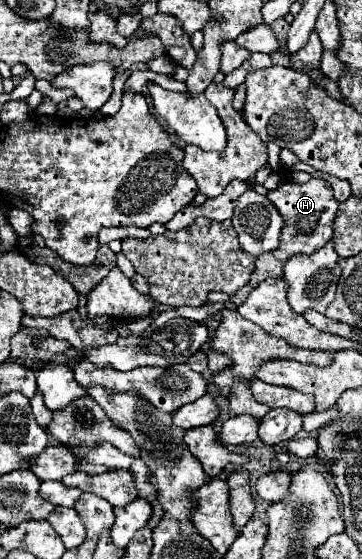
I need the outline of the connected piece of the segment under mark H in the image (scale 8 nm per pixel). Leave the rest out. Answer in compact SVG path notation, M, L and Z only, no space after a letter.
M311 179L307 183L281 183L277 189L267 191L267 197L277 207L277 211L281 213L281 217L285 221L283 231L281 231L281 245L273 253L269 253L271 257L257 257L255 271L251 273L249 285L241 287L237 293L231 295L231 301L235 305L241 305L247 299L249 291L253 291L263 279L281 277L283 275L283 263L291 255L315 251L315 249L323 247L327 241L331 241L331 235L333 235L333 219L337 215L339 203L333 197L331 185L327 181L323 181L323 179Z

